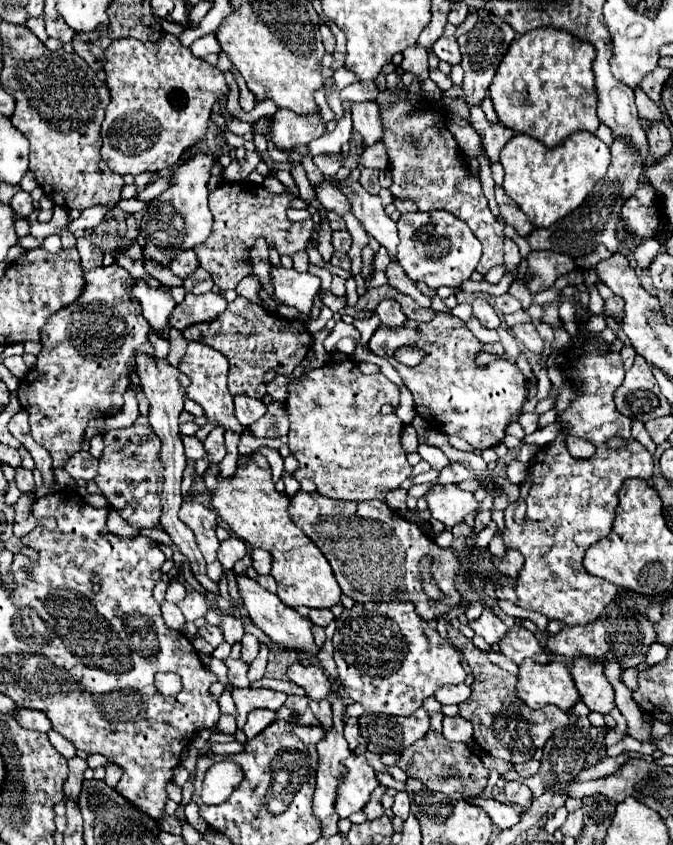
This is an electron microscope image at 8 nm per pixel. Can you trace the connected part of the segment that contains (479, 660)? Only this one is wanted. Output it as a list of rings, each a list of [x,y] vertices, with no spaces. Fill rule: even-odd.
[[[449,626],[449,642],[463,652],[465,662],[469,664],[475,682],[471,684],[471,696],[459,704],[459,716],[471,720],[475,732],[473,740],[491,756],[507,760],[511,764],[527,762],[533,758],[537,748],[543,748],[547,738],[553,734],[555,728],[567,726],[567,714],[557,706],[545,706],[539,710],[529,708],[525,702],[517,698],[517,676],[501,670],[499,666],[487,660],[487,652],[479,650],[469,638]]]

